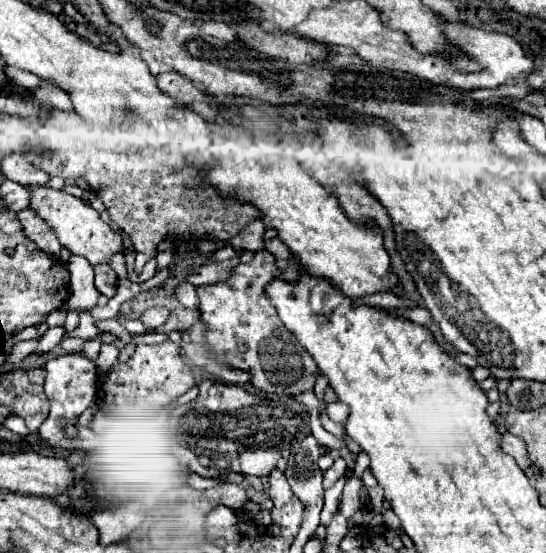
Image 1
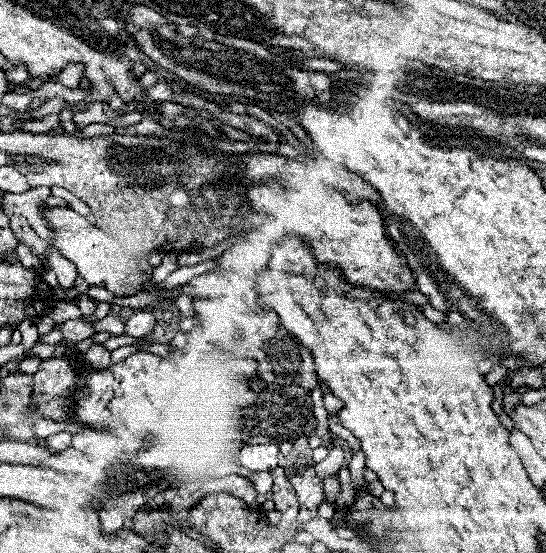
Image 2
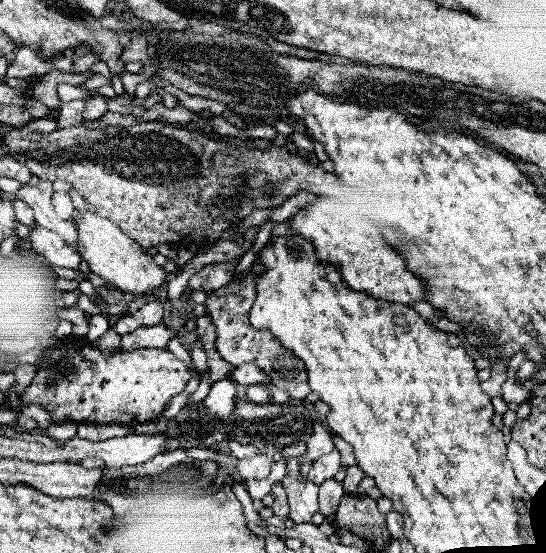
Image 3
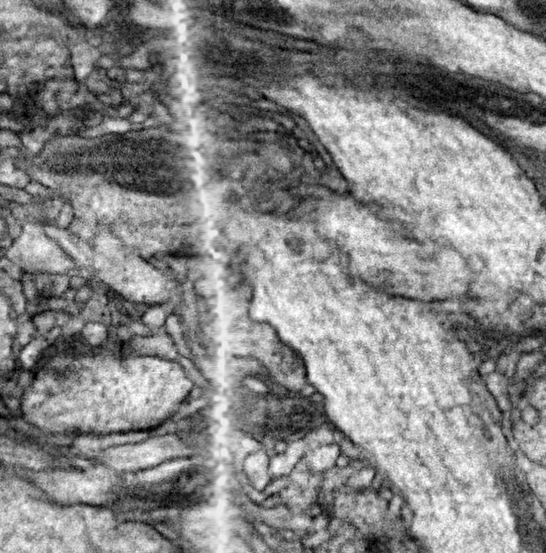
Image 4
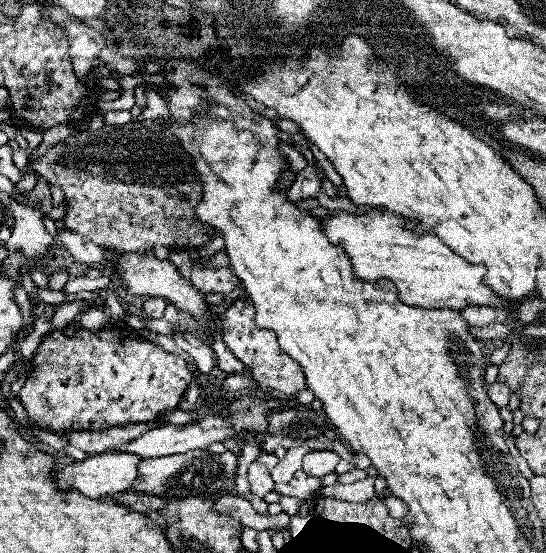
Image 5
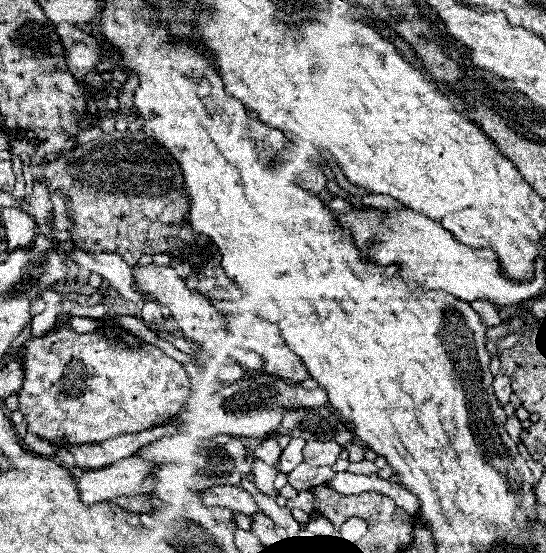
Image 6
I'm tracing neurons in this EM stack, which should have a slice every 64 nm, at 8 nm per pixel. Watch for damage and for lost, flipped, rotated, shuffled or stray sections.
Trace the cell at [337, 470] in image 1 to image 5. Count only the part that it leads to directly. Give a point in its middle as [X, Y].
[318, 463]

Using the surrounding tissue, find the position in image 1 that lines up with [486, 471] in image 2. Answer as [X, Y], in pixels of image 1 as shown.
[488, 479]

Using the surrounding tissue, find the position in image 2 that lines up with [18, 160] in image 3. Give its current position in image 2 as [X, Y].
[13, 168]

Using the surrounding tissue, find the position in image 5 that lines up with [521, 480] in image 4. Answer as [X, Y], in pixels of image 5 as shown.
[522, 488]

